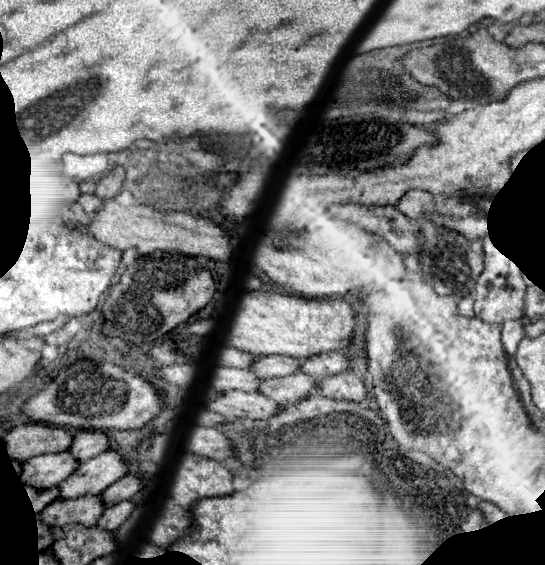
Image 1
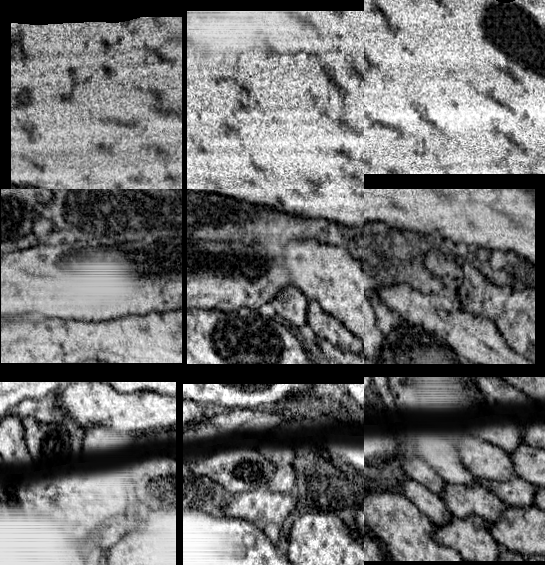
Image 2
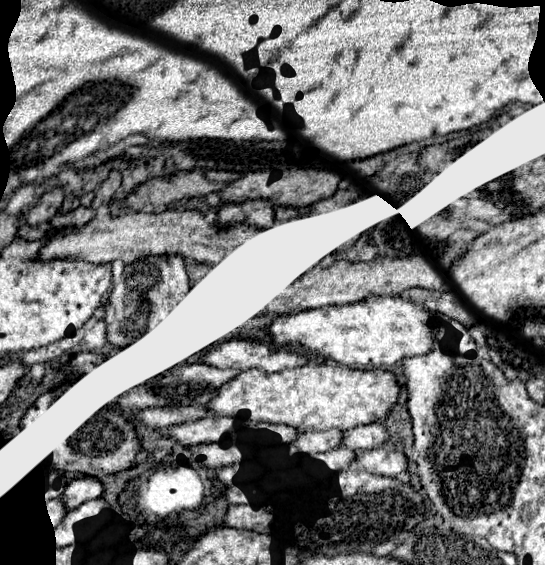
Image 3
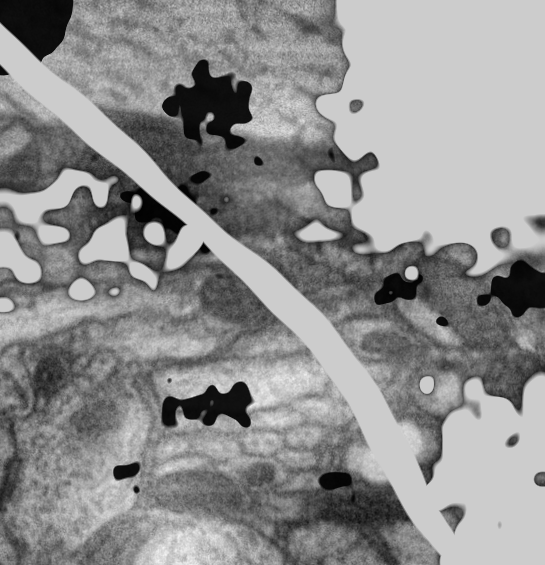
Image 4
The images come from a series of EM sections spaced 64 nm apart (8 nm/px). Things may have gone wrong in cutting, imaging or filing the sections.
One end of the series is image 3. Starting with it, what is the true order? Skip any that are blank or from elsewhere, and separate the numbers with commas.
3, 1, 4, 2

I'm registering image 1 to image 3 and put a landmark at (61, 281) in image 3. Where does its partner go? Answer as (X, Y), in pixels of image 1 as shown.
(66, 262)

